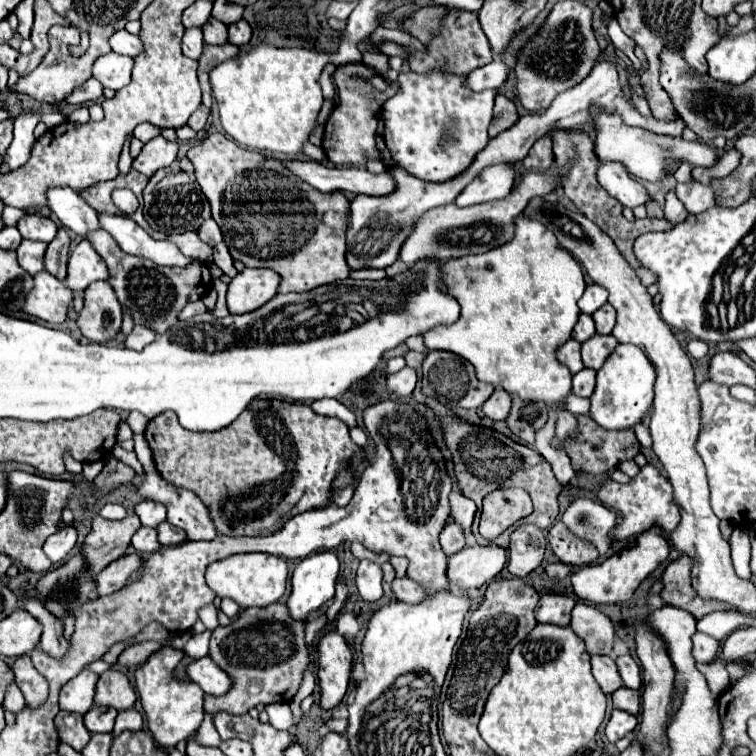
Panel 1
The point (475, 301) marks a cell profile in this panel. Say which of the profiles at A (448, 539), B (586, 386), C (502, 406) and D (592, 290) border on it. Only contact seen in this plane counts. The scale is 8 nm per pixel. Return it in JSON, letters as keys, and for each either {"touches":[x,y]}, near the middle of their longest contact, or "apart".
{"A":"apart","B":{"touches":[571,383]},"C":{"touches":[504,390]},"D":{"touches":[579,298]}}

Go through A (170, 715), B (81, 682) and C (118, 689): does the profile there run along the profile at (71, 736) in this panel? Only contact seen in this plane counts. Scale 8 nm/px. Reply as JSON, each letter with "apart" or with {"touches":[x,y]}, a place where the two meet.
{"A":"apart","B":{"touches":[71,712]},"C":"apart"}

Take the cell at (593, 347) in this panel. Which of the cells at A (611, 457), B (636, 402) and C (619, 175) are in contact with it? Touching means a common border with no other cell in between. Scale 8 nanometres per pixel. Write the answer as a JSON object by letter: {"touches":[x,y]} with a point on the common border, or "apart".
{"A":"apart","B":{"touches":[606,357]},"C":"apart"}

